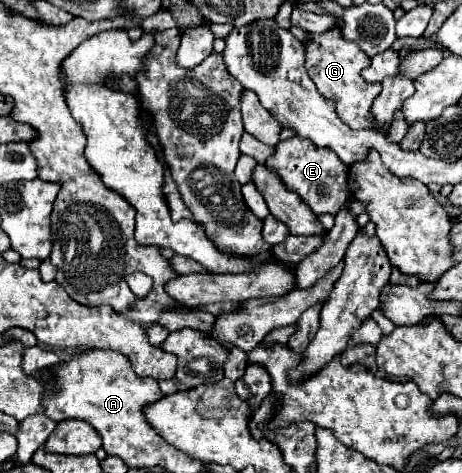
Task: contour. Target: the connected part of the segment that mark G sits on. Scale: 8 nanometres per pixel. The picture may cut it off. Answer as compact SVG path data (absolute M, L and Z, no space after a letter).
M335 26L335 30L327 30L327 34L309 34L309 40L303 42L307 50L305 66L315 82L317 90L335 102L335 112L339 118L351 126L351 128L373 128L373 116L371 116L371 102L381 92L381 84L365 84L361 70L369 66L371 58L355 46L355 42L347 42L341 34L341 30Z

